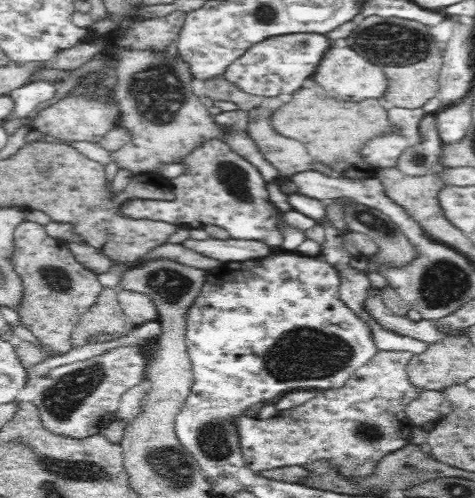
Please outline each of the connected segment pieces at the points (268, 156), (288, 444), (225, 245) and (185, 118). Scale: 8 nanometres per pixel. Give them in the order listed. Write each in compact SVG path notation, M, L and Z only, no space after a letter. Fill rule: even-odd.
M247 112L247 127L245 134L262 153L267 164L275 168L275 172L288 181L291 176L304 171L318 171L326 176L334 174L332 168L316 162L308 152L307 146L296 139L282 136L270 122L272 114L262 112Z
M408 351L378 352L360 368L357 368L342 388L326 389L316 393L312 400L282 410L274 417L259 419L257 416L240 416L238 433L240 447L247 468L252 471L272 470L296 466L318 459L330 459L345 476L366 476L373 471L373 464L386 453L398 450L410 443L416 427L407 418L406 406L420 396L422 389L407 376L407 367L414 354Z
M186 238L180 242L182 246L218 258L220 262L244 262L250 258L262 258L270 254L270 248L254 242L244 242L244 240L196 240L196 238Z
M119 50L118 77L116 96L120 105L118 126L124 127L130 133L128 144L119 151L111 153L111 158L118 168L130 170L133 174L156 173L162 164L178 164L190 156L196 148L210 140L226 140L226 127L218 125L214 116L207 111L206 105L193 93L192 81L187 64L177 58L177 54L166 50L164 54L154 54L146 50Z

